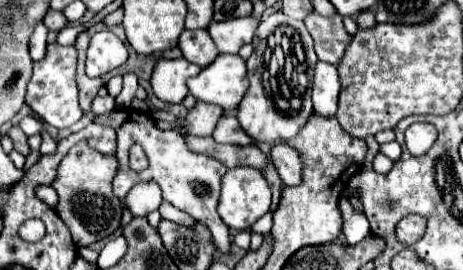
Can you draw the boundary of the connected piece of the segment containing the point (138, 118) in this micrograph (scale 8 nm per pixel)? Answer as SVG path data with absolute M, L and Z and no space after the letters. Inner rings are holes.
M116 108L112 112L94 116L96 124L104 124L104 126L112 126L118 134L118 172L114 176L114 194L122 200L128 190L138 184L138 182L156 182L162 190L162 200L172 204L178 210L188 212L190 216L194 216L198 222L202 222L204 226L208 226L208 230L212 232L212 236L216 238L216 244L220 248L220 252L228 252L230 250L230 234L228 234L228 226L220 220L218 212L216 212L216 204L220 198L220 180L226 174L226 166L222 162L218 162L216 158L204 156L204 154L194 154L186 148L184 144L184 136L180 134L180 130L160 130L154 122L154 118L146 112L138 112L134 110L134 118L132 112ZM132 144L142 144L150 166L148 170L136 174L130 170L128 166L128 150Z

